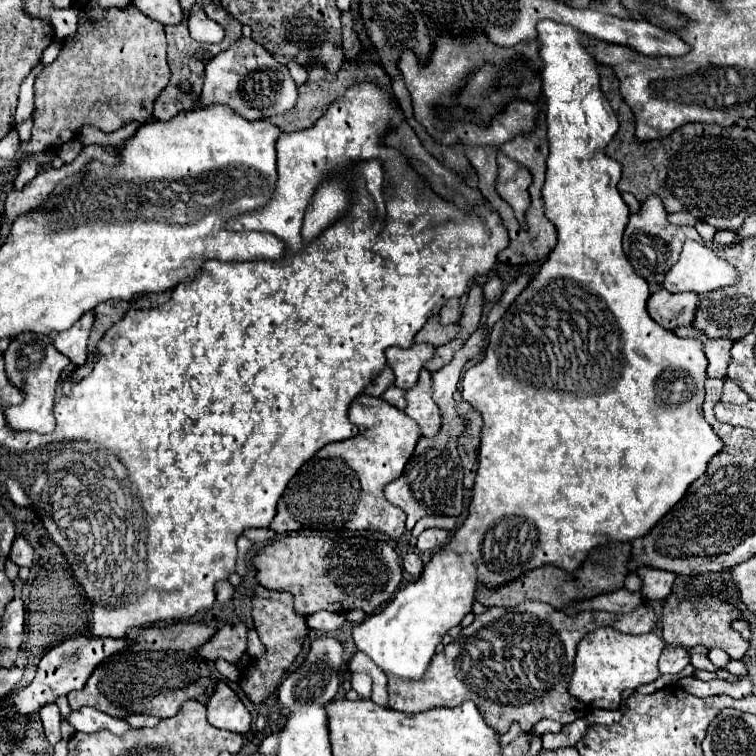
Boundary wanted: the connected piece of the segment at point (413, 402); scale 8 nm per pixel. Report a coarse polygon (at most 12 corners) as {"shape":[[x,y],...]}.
{"shape":[[431,371],[407,391],[405,413],[425,437],[441,429],[441,411],[433,401]]}

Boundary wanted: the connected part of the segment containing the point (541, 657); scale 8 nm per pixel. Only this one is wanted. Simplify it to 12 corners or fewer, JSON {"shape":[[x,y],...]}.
{"shape":[[539,601],[487,607],[421,681],[389,679],[389,707],[471,699],[487,725],[531,731],[585,717],[567,691],[579,641],[627,615]]}

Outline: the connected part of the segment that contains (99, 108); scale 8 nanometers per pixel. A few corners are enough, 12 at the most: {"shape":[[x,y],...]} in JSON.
{"shape":[[87,5],[35,79],[23,153],[147,121],[163,25]]}

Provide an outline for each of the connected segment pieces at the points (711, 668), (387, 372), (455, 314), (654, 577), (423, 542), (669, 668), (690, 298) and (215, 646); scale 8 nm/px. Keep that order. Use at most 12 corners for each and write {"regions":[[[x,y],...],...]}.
{"regions":[[[691,655],[690,664],[698,670],[717,672],[706,655]],[[389,367],[367,385],[365,393],[381,397],[393,383],[395,375]],[[449,299],[439,319],[443,325],[459,323],[461,303]],[[641,565],[645,599],[665,599],[675,573]],[[427,529],[417,537],[421,553],[435,553],[449,541],[449,531]],[[667,645],[659,659],[661,673],[679,673],[689,665],[683,647]],[[651,293],[647,311],[673,331],[691,327],[701,295]],[[247,625],[219,627],[199,647],[211,663],[237,663],[247,651]]]}

